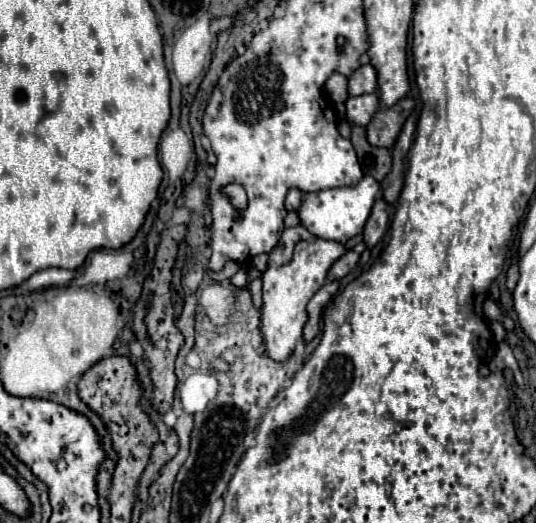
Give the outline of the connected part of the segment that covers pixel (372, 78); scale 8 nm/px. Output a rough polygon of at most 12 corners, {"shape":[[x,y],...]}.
{"shape":[[360,65],[348,77],[348,95],[376,91],[376,71]]}

